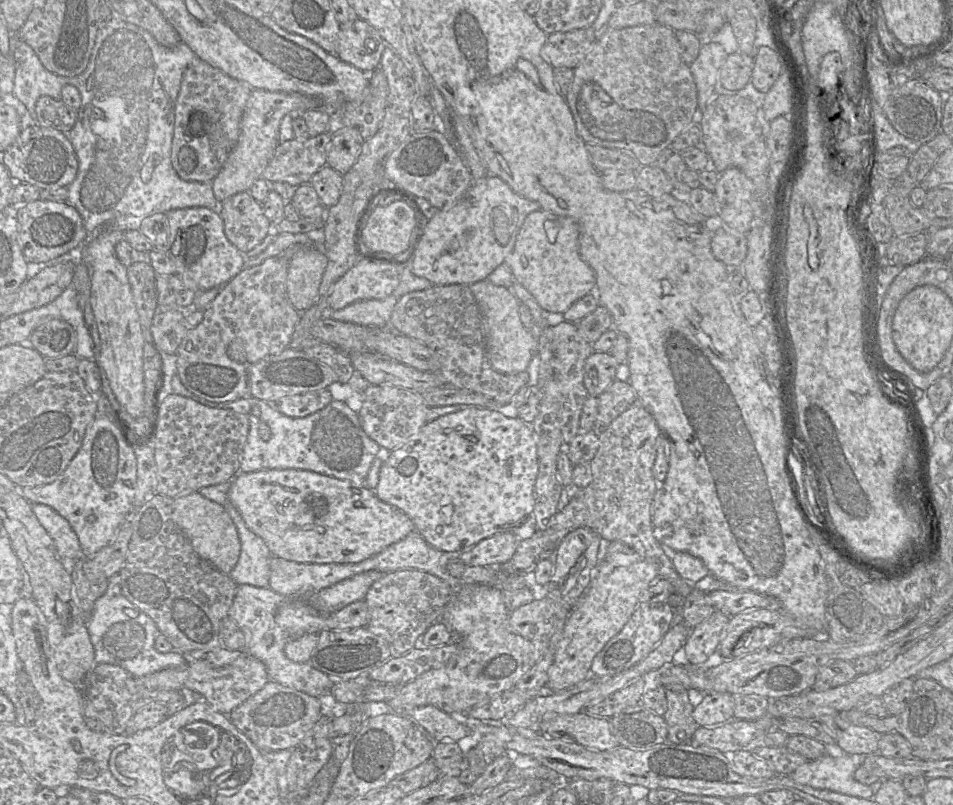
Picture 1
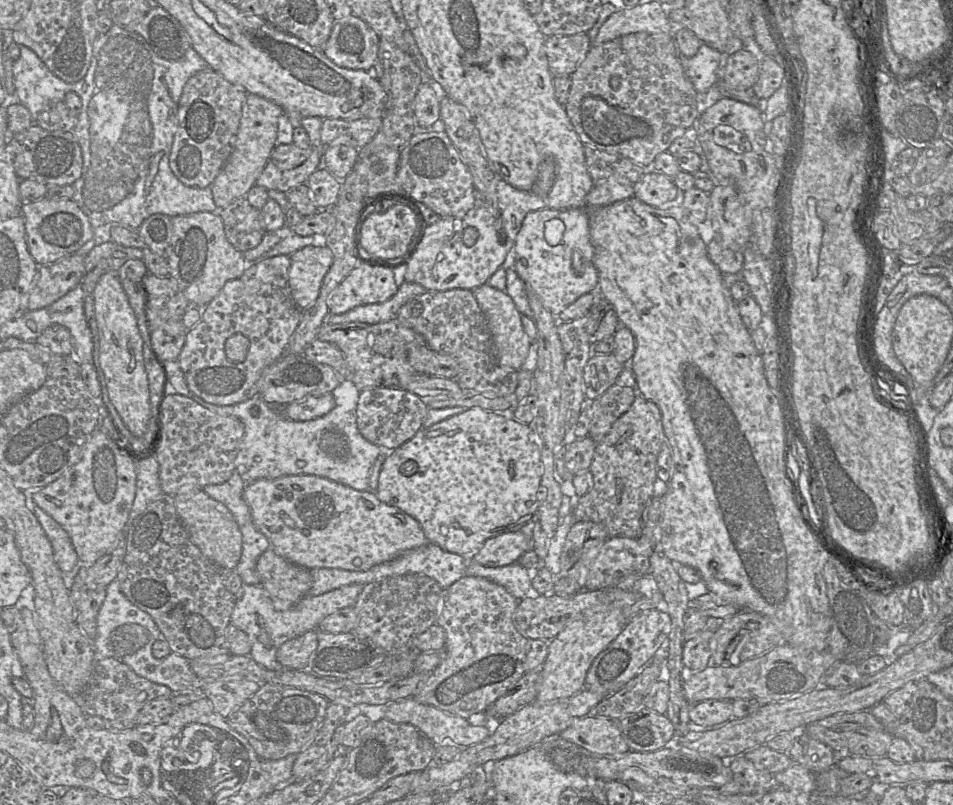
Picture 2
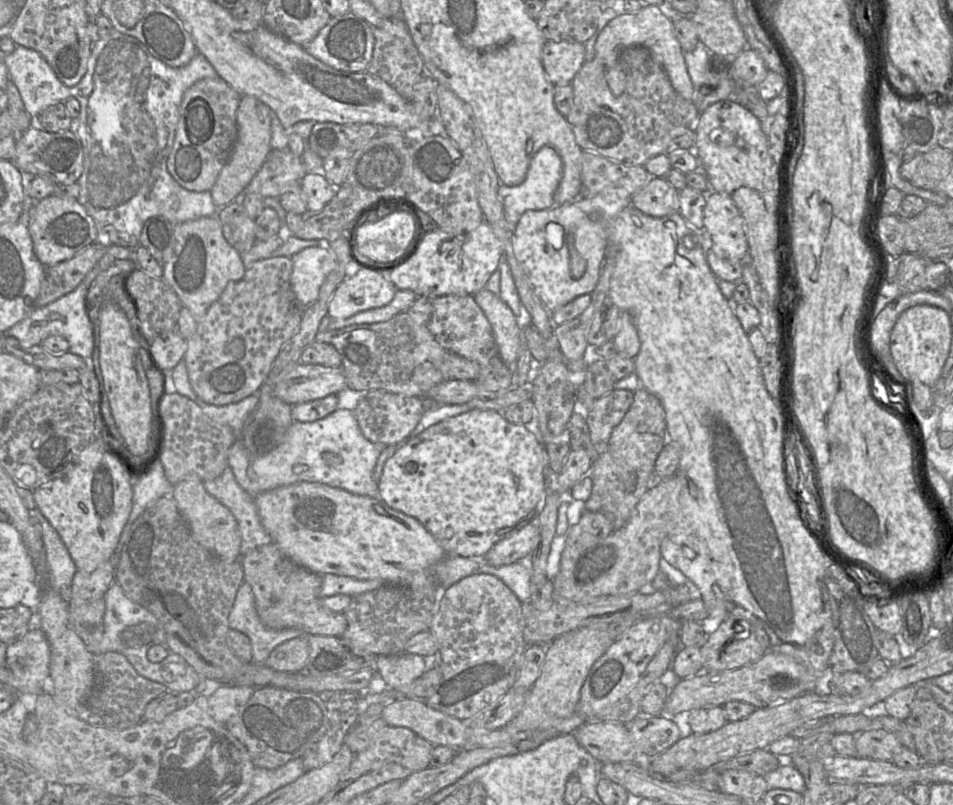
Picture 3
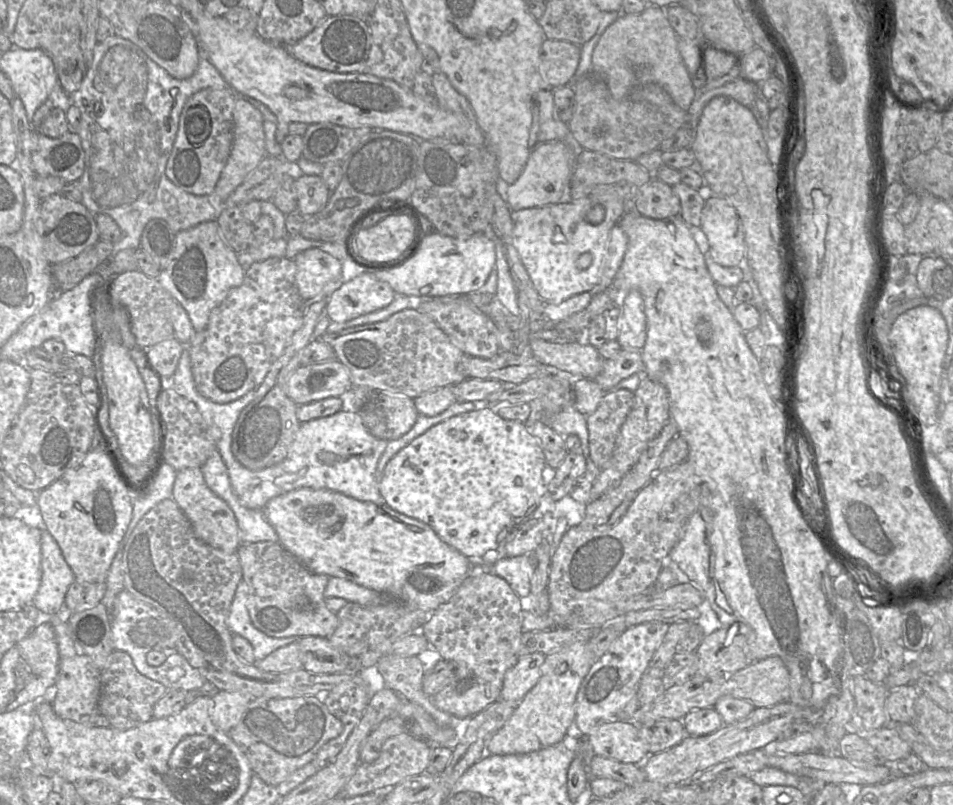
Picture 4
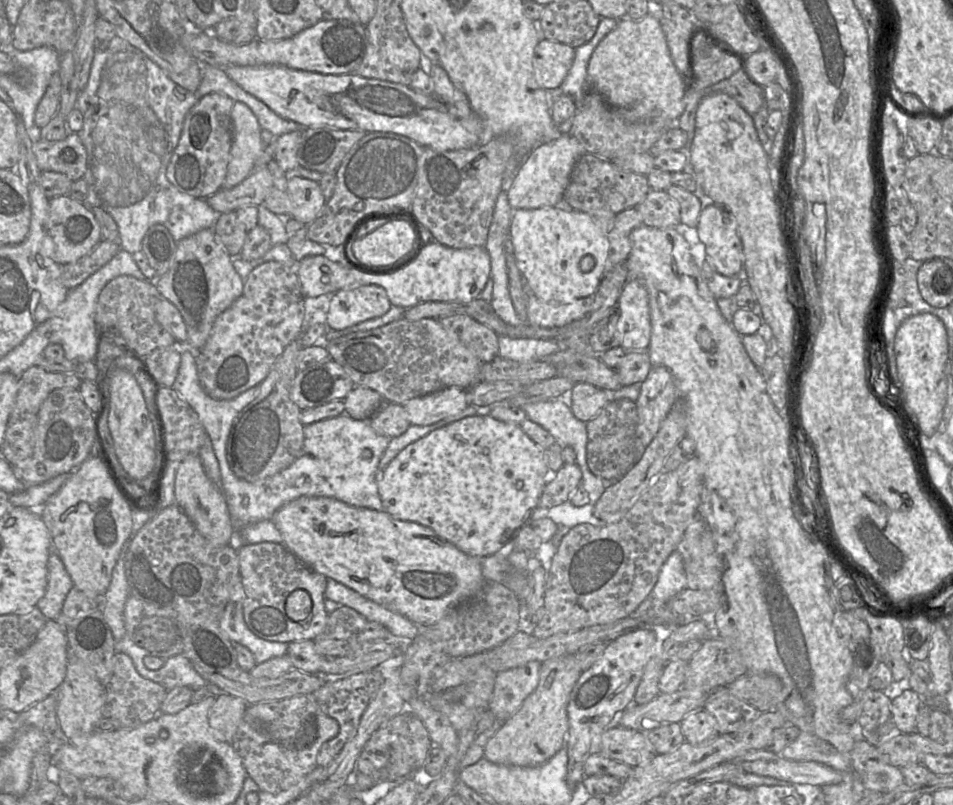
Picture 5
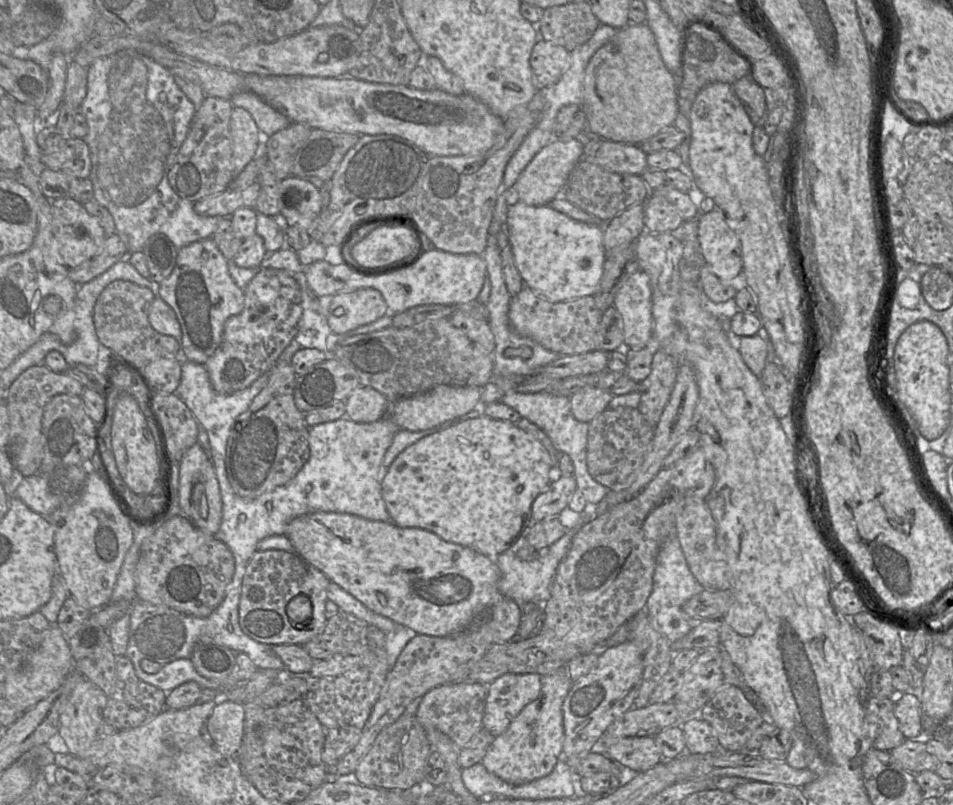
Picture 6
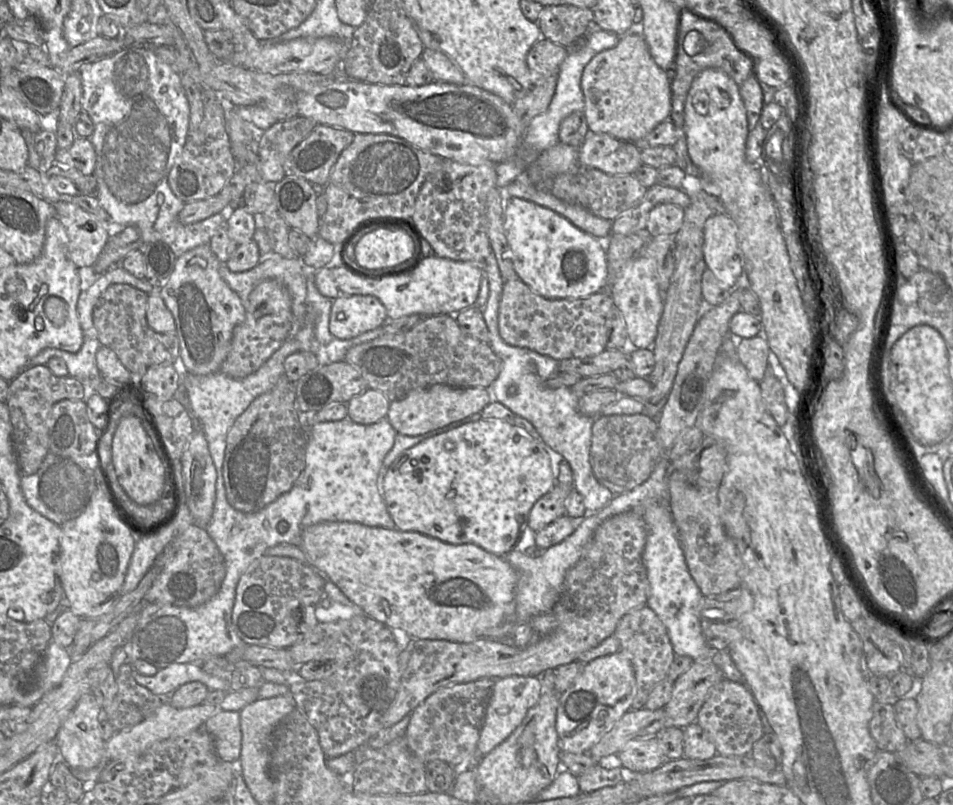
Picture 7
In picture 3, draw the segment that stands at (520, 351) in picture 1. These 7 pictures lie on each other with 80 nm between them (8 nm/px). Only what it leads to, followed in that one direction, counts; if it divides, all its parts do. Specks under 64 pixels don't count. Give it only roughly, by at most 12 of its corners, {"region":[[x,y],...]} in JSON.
{"region":[[499,295],[473,296],[492,327],[501,360],[514,366],[519,321]]}

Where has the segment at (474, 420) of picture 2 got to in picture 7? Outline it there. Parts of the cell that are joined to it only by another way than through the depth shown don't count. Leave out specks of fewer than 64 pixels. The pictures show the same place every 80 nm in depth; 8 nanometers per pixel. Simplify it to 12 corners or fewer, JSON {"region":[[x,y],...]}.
{"region":[[481,418],[388,468],[400,531],[504,557],[554,485],[524,429]]}

